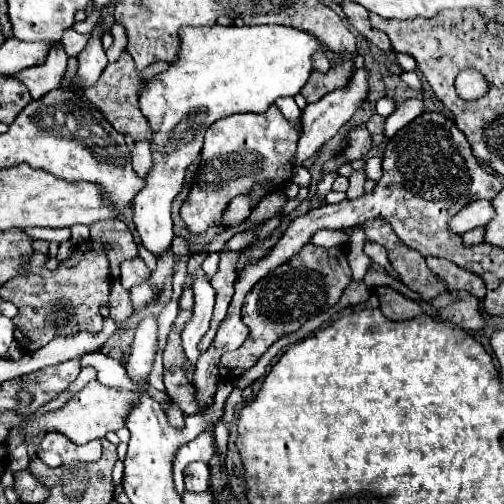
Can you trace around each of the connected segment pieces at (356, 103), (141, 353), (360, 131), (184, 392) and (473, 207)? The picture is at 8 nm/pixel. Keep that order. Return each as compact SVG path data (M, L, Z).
M358 69L346 87L342 87L338 91L332 91L330 95L324 95L320 101L310 103L302 109L302 127L304 127L304 131L302 131L302 137L298 141L298 153L296 153L296 159L294 159L292 165L302 165L306 159L310 159L318 151L318 147L322 147L328 139L332 139L340 131L340 127L346 121L350 121L350 117L362 107L364 99L368 97L368 87L370 87L368 85L368 71Z
M152 315L142 319L136 329L136 339L132 343L126 365L126 373L134 383L146 383L146 377L152 371L152 363L156 355L156 339L158 339L156 331L158 325L156 325L156 317Z
M358 127L350 131L348 143L342 149L342 153L346 155L346 163L356 161L356 159L364 159L372 149L372 141L370 141L370 133L366 127Z
M166 389L166 393L170 395L172 401L176 401L184 409L186 416L200 410L196 401L194 401L194 389Z
M474 201L474 203L468 203L458 215L454 215L454 219L450 219L448 227L456 235L462 235L470 229L484 227L492 217L494 217L494 209L492 209L490 201Z

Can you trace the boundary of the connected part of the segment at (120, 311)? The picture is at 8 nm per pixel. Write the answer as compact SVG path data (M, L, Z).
M112 279L112 287L110 287L110 317L122 319L122 323L126 323L126 315L130 315L128 291L120 285L118 279Z

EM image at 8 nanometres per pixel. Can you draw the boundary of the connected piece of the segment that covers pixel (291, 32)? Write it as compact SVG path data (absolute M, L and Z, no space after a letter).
M284 25L182 27L178 31L178 37L180 37L180 51L176 61L170 63L170 67L160 75L144 81L138 97L142 115L148 119L154 137L150 145L152 167L146 175L144 189L134 199L134 225L136 231L140 233L142 245L154 255L170 247L170 237L172 237L170 205L172 199L182 189L186 167L200 155L206 129L214 121L224 119L228 115L264 113L278 97L300 93L312 71L312 53L316 49L322 49L318 39L312 37L310 33Z

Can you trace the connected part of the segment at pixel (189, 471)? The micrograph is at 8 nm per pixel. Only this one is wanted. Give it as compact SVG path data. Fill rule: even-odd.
M196 461L184 469L184 483L188 491L194 491L194 493L208 491L208 477L210 477L210 471L206 463Z

